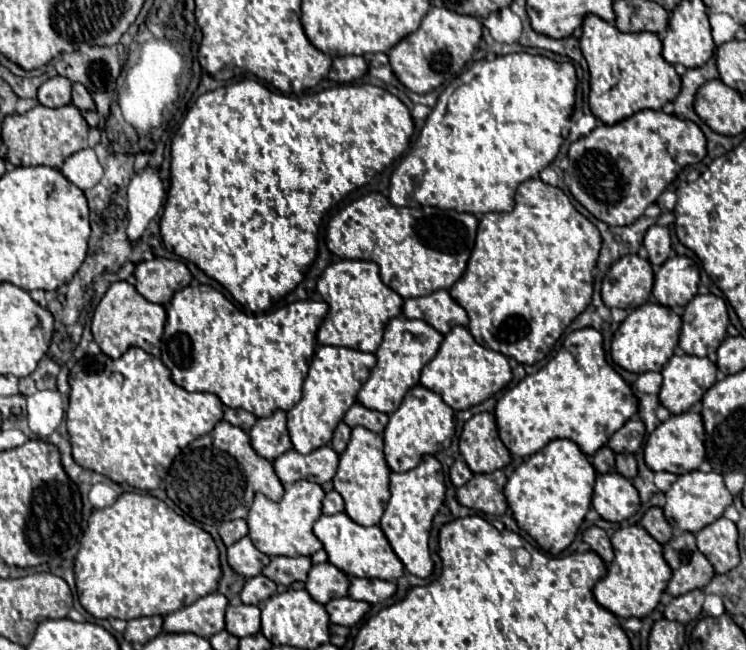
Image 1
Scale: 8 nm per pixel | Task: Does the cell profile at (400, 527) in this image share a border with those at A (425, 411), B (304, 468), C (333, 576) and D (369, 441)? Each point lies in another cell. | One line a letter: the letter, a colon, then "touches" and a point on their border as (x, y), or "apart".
A: touches (413, 467)
B: apart
C: apart
D: touches (389, 498)

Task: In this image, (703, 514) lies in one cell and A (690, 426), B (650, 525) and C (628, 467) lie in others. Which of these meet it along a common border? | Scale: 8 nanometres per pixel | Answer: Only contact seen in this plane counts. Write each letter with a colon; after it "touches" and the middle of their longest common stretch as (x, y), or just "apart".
A: touches (688, 471)
B: touches (667, 519)
C: apart

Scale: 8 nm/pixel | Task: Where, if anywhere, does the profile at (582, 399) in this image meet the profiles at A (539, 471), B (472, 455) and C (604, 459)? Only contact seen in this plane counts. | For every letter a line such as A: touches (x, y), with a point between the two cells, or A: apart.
A: touches (557, 439)
B: touches (499, 436)
C: touches (598, 450)

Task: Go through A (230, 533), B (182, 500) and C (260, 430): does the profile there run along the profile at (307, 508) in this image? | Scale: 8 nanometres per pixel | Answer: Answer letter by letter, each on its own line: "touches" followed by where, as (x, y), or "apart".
A: touches (247, 526)
B: touches (266, 497)
C: apart

